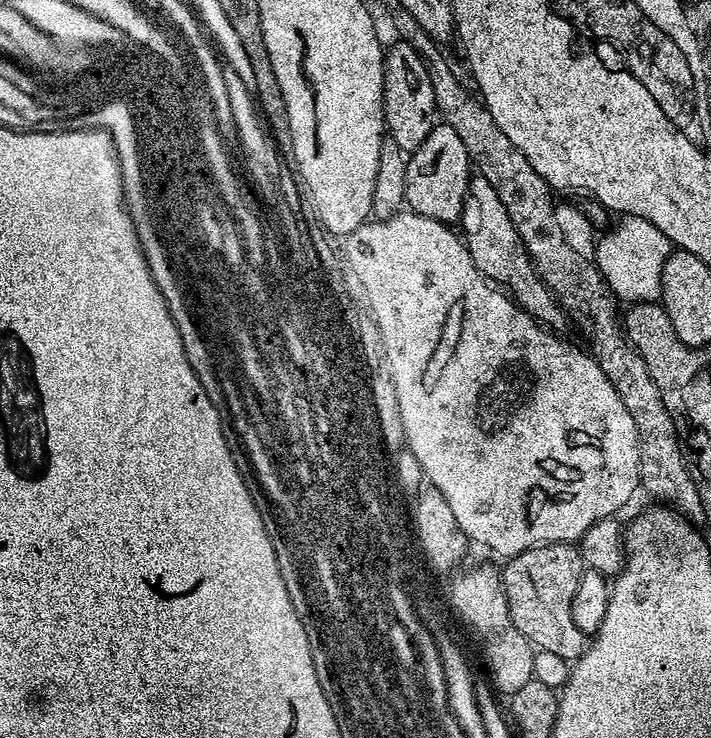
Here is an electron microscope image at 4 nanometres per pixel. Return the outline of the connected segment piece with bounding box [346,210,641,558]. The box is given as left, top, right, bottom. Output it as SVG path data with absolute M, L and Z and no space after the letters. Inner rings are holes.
M401 210L389 220L369 219L362 226L358 226L358 230L354 230L346 237L346 244L348 244L346 256L349 260L353 261L354 271L357 274L357 282L366 290L363 299L368 303L369 310L372 311L371 319L378 326L380 342L384 345L384 353L390 362L390 374L394 378L394 391L398 394L398 410L402 414L406 448L413 452L414 457L418 458L420 469L424 472L427 483L439 490L442 498L446 498L446 503L449 504L450 510L458 522L458 526L468 535L469 541L476 543L477 540L482 547L489 548L492 552L497 552L498 555L504 556L503 558L517 556L526 550L537 548L543 544L572 544L579 541L580 537L586 534L586 530L590 530L590 526L594 526L594 522L615 517L617 515L616 511L635 494L636 488L638 492L638 489L641 487L640 443L638 442L638 430L634 426L634 418L630 418L630 410L626 410L622 398L614 390L614 386L608 381L606 374L600 369L595 358L587 351L579 352L572 344L564 345L557 333L545 328L539 320L536 320L530 313L524 311L512 299L511 295L505 294L495 283L490 282L487 276L483 276L478 270L478 266L474 266L474 262L470 258L468 245L464 243L463 239L455 231L453 231L454 233L452 231L453 229L449 225L438 222L434 218L426 218L422 214L411 210Z

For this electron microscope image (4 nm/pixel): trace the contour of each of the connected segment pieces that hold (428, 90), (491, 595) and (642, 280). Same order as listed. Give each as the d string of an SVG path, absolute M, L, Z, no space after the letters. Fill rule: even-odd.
M396 42L384 54L384 127L387 139L396 143L405 154L411 154L426 142L426 134L430 134L437 120L434 86L423 58L416 53L414 46Z
M480 564L469 572L461 571L452 581L450 602L456 612L472 627L474 635L480 639L480 648L484 651L484 664L493 688L501 697L511 698L526 682L532 679L534 670L534 649L532 643L525 638L522 630L514 626L510 618L510 606L506 602L504 577L501 569L491 568L488 564Z
M624 216L617 228L612 228L600 240L600 245L595 245L594 255L596 264L600 267L600 273L604 275L604 281L617 301L631 302L632 304L647 304L661 299L661 282L663 267L666 266L667 258L674 251L674 245L668 241L666 234L658 230L650 222L646 222L637 216Z

